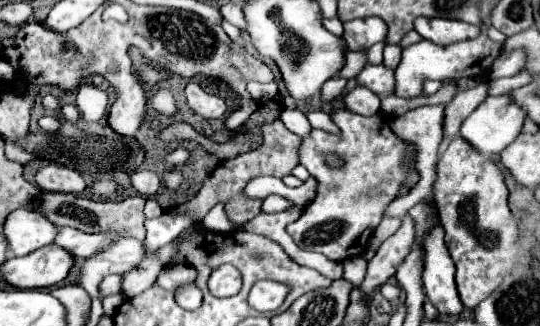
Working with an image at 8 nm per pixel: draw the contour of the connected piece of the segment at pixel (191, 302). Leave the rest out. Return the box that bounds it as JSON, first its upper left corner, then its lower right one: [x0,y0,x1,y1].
[174,282,202,310]

